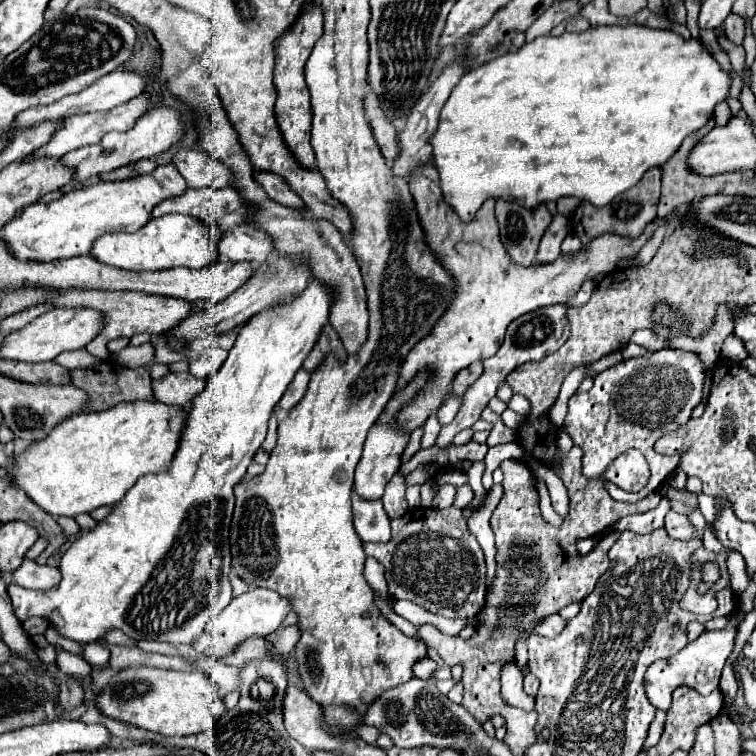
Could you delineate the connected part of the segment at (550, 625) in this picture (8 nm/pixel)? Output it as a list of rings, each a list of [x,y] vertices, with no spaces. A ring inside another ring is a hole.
[[[552,614],[539,622],[535,628],[535,632],[541,636],[547,636],[547,638],[552,639],[564,630],[564,626],[566,626],[566,620],[564,620],[562,616],[554,616],[554,614]]]

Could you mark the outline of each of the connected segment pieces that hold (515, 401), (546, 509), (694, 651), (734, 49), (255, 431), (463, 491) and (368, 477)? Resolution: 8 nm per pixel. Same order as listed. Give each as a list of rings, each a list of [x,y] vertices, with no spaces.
[[[519,394],[513,395],[507,406],[518,414],[526,417],[528,417],[531,412],[529,401]]]
[[[532,472],[532,477],[534,480],[535,487],[540,496],[540,510],[542,516],[546,520],[548,520],[551,525],[559,527],[563,522],[563,518],[559,516],[553,509],[552,502],[545,482],[543,480],[540,480],[540,476],[536,478],[536,476],[534,476],[534,472]]]
[[[738,610],[728,616],[728,624],[722,630],[704,630],[696,640],[688,642],[686,648],[682,648],[674,658],[654,662],[646,672],[646,694],[652,706],[658,706],[658,710],[668,712],[672,704],[672,690],[678,686],[690,686],[698,692],[710,694],[718,688],[722,668],[726,664],[726,658],[734,652],[734,642],[738,634]]]
[[[720,36],[720,38],[718,38],[718,42],[720,42],[720,46],[728,52],[728,56],[730,56],[730,62],[732,62],[734,70],[738,70],[738,72],[742,74],[742,78],[744,78],[746,82],[750,82],[750,72],[742,72],[742,66],[744,66],[743,46],[734,46],[734,44],[730,44],[730,40],[728,40],[726,36]]]
[[[308,282],[308,288],[298,296],[294,298],[294,302],[286,304],[286,306],[280,306],[280,308],[272,308],[272,310],[264,310],[260,314],[256,314],[254,318],[250,318],[250,322],[246,322],[246,326],[240,330],[238,334],[238,340],[234,344],[234,348],[230,350],[226,362],[222,364],[222,368],[218,370],[218,374],[210,376],[206,380],[206,388],[192,400],[192,408],[186,416],[186,424],[184,424],[184,430],[182,430],[182,438],[178,442],[178,450],[174,452],[176,458],[170,462],[168,470],[162,472],[162,474],[150,474],[148,476],[142,476],[134,488],[128,490],[128,494],[114,506],[112,514],[108,518],[104,518],[102,522],[98,522],[98,526],[94,530],[88,530],[84,532],[68,550],[66,554],[62,556],[60,560],[60,574],[62,574],[62,580],[58,582],[58,586],[50,588],[50,590],[26,590],[26,588],[20,588],[16,584],[10,584],[8,586],[8,594],[12,598],[12,606],[14,606],[14,612],[16,616],[24,622],[26,618],[30,616],[40,616],[44,620],[48,620],[52,624],[52,628],[68,638],[68,640],[74,640],[78,644],[90,644],[90,642],[96,642],[96,640],[102,640],[104,634],[108,630],[122,630],[126,636],[134,638],[134,640],[158,640],[158,642],[170,642],[170,644],[186,644],[186,642],[192,642],[198,634],[202,634],[206,622],[224,610],[224,606],[232,600],[232,586],[230,586],[230,544],[228,544],[228,528],[230,528],[230,520],[232,520],[232,510],[234,510],[234,486],[244,478],[246,474],[246,468],[250,466],[254,454],[258,452],[258,448],[262,446],[264,438],[266,438],[266,428],[268,428],[268,418],[274,410],[274,406],[278,404],[278,400],[282,398],[284,390],[288,388],[288,384],[292,382],[296,370],[302,366],[304,358],[308,356],[308,352],[312,350],[322,326],[328,322],[328,316],[330,316],[330,304],[332,304],[332,296],[330,296],[330,290],[326,286],[318,286],[318,282]]]
[[[464,484],[462,488],[458,488],[458,490],[456,490],[456,498],[454,498],[454,506],[462,510],[462,508],[464,508],[464,506],[466,506],[466,504],[468,504],[468,502],[472,500],[472,498],[474,498],[474,492],[472,492],[472,488],[470,488],[468,484]]]
[[[418,374],[418,378],[414,378],[410,382],[410,386],[406,386],[400,394],[394,394],[394,398],[390,398],[386,410],[380,414],[378,422],[370,428],[368,432],[368,438],[364,442],[364,452],[362,452],[362,458],[356,466],[356,478],[354,478],[354,490],[356,494],[360,494],[360,498],[364,500],[380,500],[382,494],[384,494],[384,486],[390,482],[390,478],[398,472],[400,468],[400,456],[406,448],[406,442],[410,438],[410,434],[400,434],[396,430],[396,424],[394,424],[394,412],[404,404],[408,402],[412,396],[418,394],[418,390],[422,390],[426,384],[426,374]]]

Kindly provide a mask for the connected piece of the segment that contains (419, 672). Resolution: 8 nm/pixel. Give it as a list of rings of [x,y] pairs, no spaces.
[[[422,658],[422,660],[418,660],[414,666],[412,666],[412,674],[416,676],[416,678],[422,678],[422,680],[430,680],[430,676],[432,676],[432,672],[436,670],[436,662],[434,660],[426,660],[426,658]]]

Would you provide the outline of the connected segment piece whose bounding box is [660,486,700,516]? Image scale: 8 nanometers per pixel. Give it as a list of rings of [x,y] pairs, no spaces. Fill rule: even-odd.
[[[664,486],[660,490],[660,496],[668,498],[670,500],[670,508],[674,512],[678,512],[678,514],[688,516],[688,514],[692,514],[692,510],[700,510],[696,496],[686,492],[686,490],[676,490],[674,486]]]

